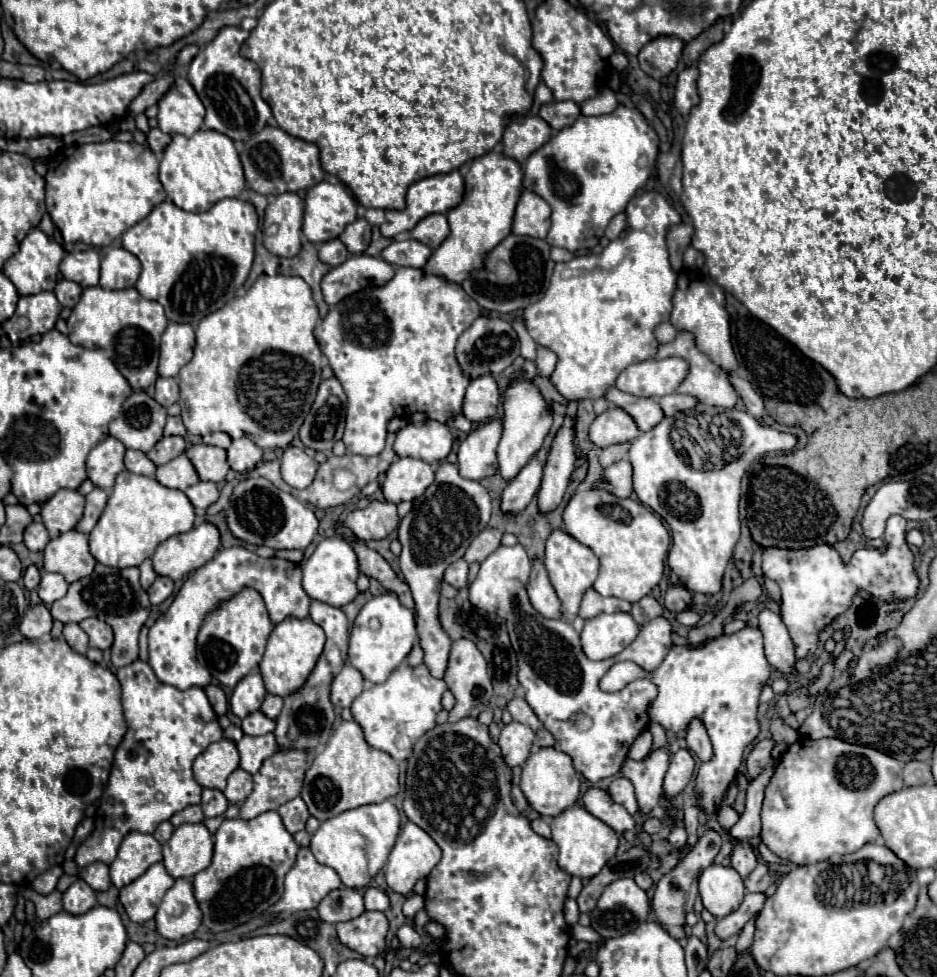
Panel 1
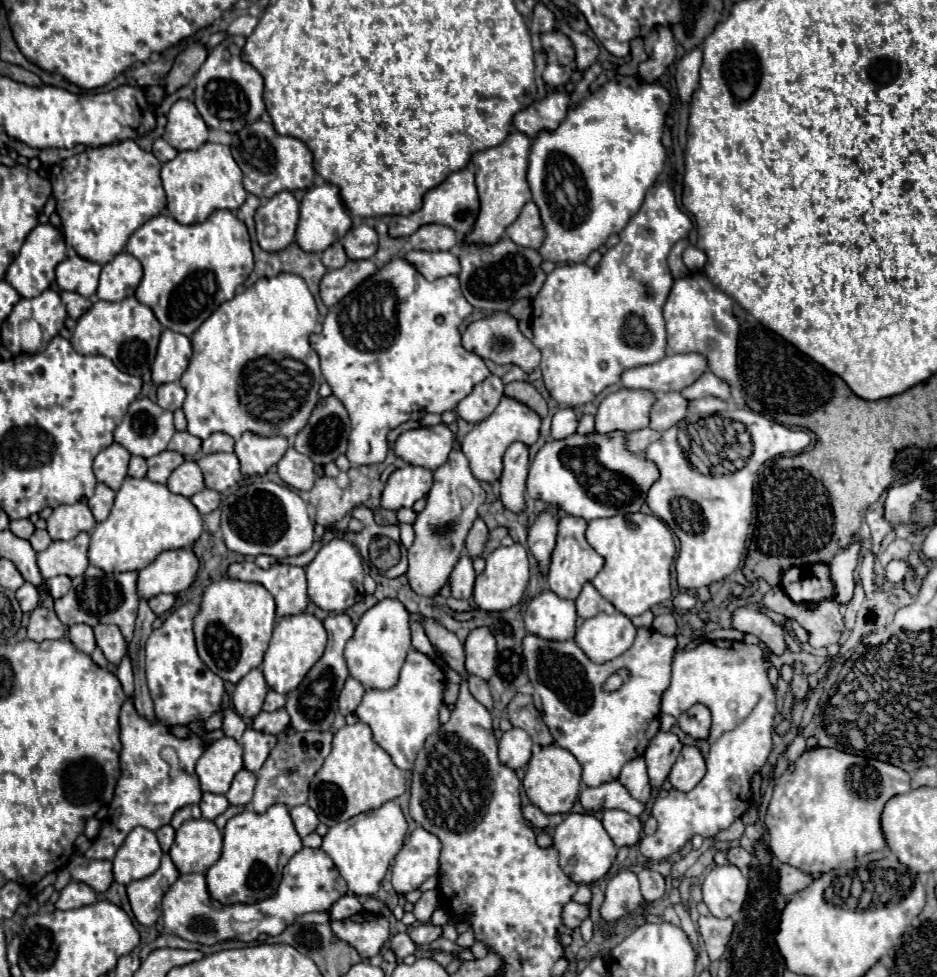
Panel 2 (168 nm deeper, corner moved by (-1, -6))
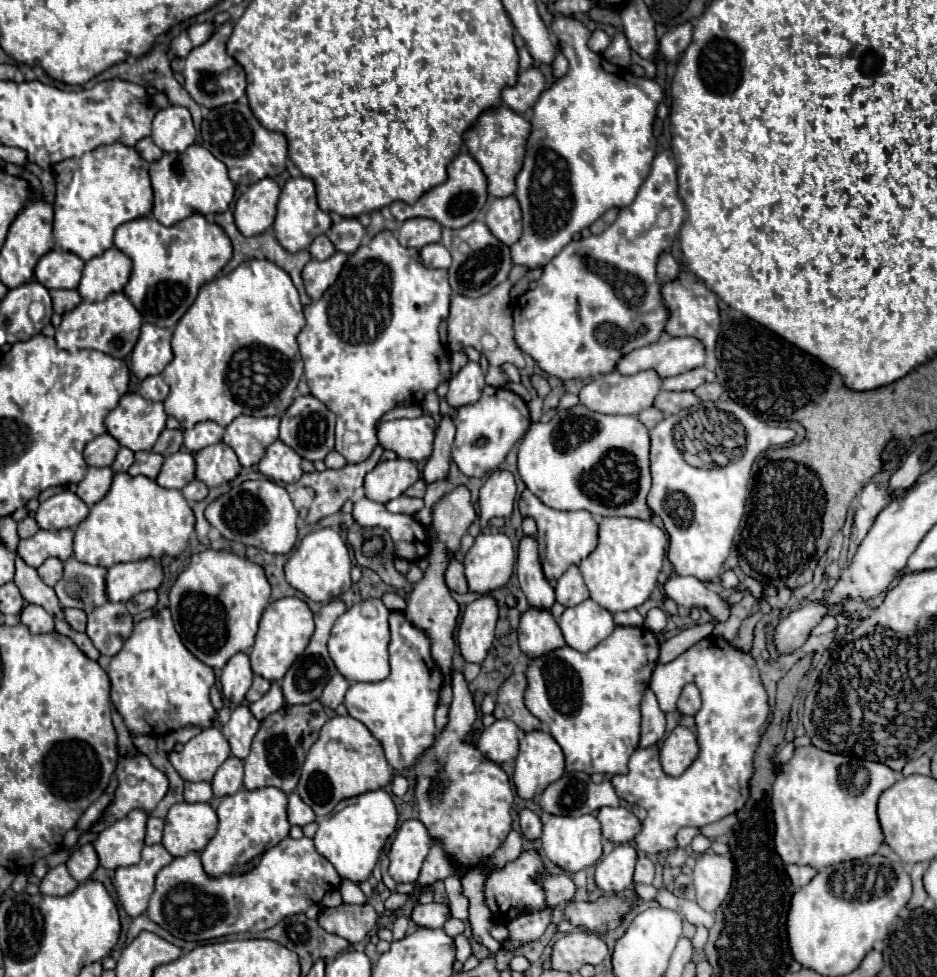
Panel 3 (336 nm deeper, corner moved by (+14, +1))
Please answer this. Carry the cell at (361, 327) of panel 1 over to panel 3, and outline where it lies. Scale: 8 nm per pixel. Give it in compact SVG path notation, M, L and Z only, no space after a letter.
M379 232L349 256L337 282L321 300L305 306L307 324L297 336L305 362L305 378L311 394L337 414L335 450L349 464L363 462L371 456L377 446L375 424L385 412L401 404L421 404L425 392L433 392L441 382L449 382L455 376L449 352L439 338L439 324L449 316L449 304L451 288L447 270L425 268L417 260L415 248L403 248L391 232Z

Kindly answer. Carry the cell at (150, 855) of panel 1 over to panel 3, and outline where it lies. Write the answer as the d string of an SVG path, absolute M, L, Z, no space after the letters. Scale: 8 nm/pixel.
M133 810L123 820L117 820L109 828L105 828L93 842L99 856L99 864L107 870L137 864L145 846L145 824L147 814L141 810Z

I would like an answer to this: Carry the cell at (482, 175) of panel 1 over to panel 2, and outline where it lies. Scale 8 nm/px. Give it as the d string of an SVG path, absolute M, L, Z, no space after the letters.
M512 131L504 139L504 143L472 155L472 163L476 167L476 185L480 193L480 215L476 219L476 227L472 229L470 235L466 235L466 239L484 239L484 243L496 243L496 239L504 235L506 227L516 221L524 203L532 199L526 181L528 151L530 151L530 137L526 133Z

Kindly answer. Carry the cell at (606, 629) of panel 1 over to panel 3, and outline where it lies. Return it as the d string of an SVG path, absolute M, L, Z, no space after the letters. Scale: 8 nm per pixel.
M585 600L573 608L565 608L559 626L567 646L579 652L589 652L613 632L615 622L609 610L601 608L593 600Z

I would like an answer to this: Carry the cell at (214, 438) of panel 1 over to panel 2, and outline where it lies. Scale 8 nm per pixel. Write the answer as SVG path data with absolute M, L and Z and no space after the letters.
M214 433L206 441L202 441L204 453L220 453L220 451L234 451L234 439L226 433Z

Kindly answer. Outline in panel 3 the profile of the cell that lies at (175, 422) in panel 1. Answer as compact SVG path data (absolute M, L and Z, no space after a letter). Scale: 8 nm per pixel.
M163 430L153 446L153 452L161 456L169 456L179 452L181 446L183 446L183 430Z

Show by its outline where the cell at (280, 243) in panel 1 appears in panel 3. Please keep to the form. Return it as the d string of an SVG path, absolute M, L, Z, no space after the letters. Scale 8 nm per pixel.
M263 178L241 194L233 214L243 236L257 236L257 232L267 232L273 226L279 194L281 190L273 178Z

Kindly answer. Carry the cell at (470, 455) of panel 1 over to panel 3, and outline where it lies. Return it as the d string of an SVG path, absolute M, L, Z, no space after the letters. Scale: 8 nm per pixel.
M485 386L483 396L473 406L463 406L457 410L455 418L455 444L453 444L453 460L465 476L481 478L483 474L495 470L509 450L515 446L517 440L523 438L525 430L529 428L529 410L525 420L525 402L505 388Z

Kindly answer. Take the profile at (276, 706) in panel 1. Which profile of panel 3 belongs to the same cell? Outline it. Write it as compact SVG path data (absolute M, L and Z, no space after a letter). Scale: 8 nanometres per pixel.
M255 676L255 678L253 678L253 686L249 688L249 692L247 692L247 696L245 696L247 702L249 702L249 704L251 704L251 702L257 702L269 688L271 688L271 682L267 682L267 680L261 678L261 676Z

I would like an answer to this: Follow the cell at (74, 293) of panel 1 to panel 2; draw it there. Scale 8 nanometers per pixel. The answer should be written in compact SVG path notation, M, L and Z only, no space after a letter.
M62 291L60 297L62 297L62 303L64 303L66 311L68 311L68 317L72 317L72 319L78 319L82 313L86 313L92 307L92 299L82 297L78 293Z

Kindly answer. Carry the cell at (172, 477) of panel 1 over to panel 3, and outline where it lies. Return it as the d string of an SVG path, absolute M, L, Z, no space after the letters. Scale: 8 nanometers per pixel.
M179 450L165 458L163 468L157 476L157 484L163 488L177 488L181 490L185 484L189 484L195 478L195 462L193 454Z

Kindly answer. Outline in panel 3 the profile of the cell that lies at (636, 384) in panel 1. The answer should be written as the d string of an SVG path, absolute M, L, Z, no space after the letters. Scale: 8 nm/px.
M665 338L625 354L617 362L617 372L625 372L625 376L629 376L633 372L653 370L661 376L661 380L665 380L681 372L699 368L703 364L705 364L705 348L699 340Z

